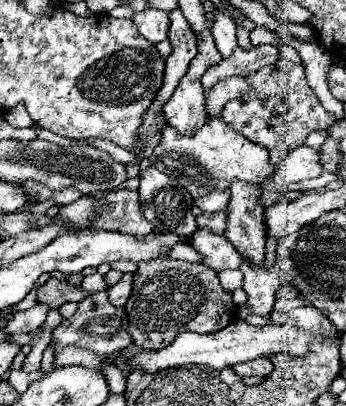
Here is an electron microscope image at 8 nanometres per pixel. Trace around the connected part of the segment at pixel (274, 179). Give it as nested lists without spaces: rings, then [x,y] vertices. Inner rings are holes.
[[[301,145],[285,157],[283,165],[269,179],[265,179],[265,183],[259,185],[261,187],[259,203],[269,207],[273,203],[277,203],[293,183],[299,183],[305,179],[315,179],[319,175],[321,175],[319,155],[311,147]]]

